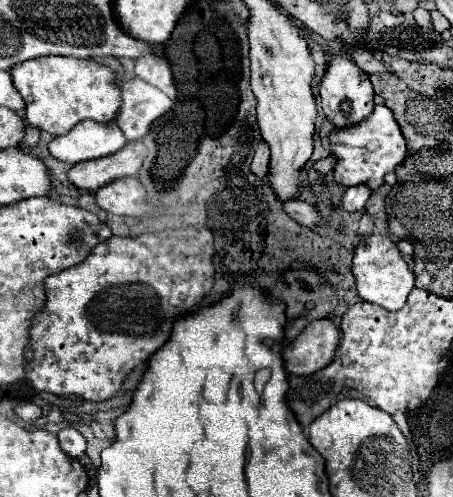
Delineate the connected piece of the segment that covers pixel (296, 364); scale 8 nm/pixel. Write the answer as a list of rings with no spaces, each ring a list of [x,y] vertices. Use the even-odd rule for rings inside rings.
[[[333,320],[311,322],[285,350],[285,370],[295,376],[313,374],[331,364],[339,346],[339,328]]]

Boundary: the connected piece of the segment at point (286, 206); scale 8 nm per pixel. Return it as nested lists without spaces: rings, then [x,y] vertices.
[[[287,200],[287,202],[283,202],[283,210],[295,222],[299,222],[301,226],[313,228],[313,226],[319,224],[319,214],[317,214],[317,210],[309,202],[303,202],[303,200]]]

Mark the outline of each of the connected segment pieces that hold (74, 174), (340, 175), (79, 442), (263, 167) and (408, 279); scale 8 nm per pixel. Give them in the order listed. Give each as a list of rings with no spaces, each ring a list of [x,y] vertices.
[[[127,142],[121,152],[111,156],[101,156],[97,160],[85,160],[81,164],[71,166],[67,172],[67,180],[79,190],[97,192],[111,180],[123,176],[135,176],[147,156],[147,148],[143,142]]]
[[[375,106],[373,114],[361,120],[359,124],[347,128],[333,128],[329,134],[329,142],[331,142],[331,156],[335,156],[333,180],[343,188],[357,186],[357,184],[367,186],[371,192],[381,188],[385,184],[383,180],[385,174],[393,172],[395,166],[403,162],[407,154],[401,128],[387,106]]]
[[[67,428],[67,430],[59,432],[59,444],[61,444],[61,450],[65,454],[69,454],[71,458],[81,458],[87,450],[85,438],[73,428]]]
[[[261,140],[259,142],[259,146],[257,146],[257,152],[255,152],[255,156],[253,156],[253,162],[251,162],[251,170],[259,176],[259,178],[263,178],[265,174],[267,174],[267,170],[269,170],[269,146]]]
[[[377,234],[365,236],[361,244],[355,248],[353,276],[355,276],[357,294],[365,302],[373,302],[391,312],[403,308],[409,292],[413,290],[413,280],[415,280],[407,262],[401,258],[395,242],[389,236],[377,236]]]

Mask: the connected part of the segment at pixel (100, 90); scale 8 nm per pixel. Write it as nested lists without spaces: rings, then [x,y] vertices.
[[[73,56],[33,58],[13,66],[11,76],[15,88],[25,98],[25,116],[29,124],[53,136],[67,134],[77,122],[85,118],[97,122],[113,120],[121,104],[121,92],[115,86],[113,72],[95,60],[81,60]]]

